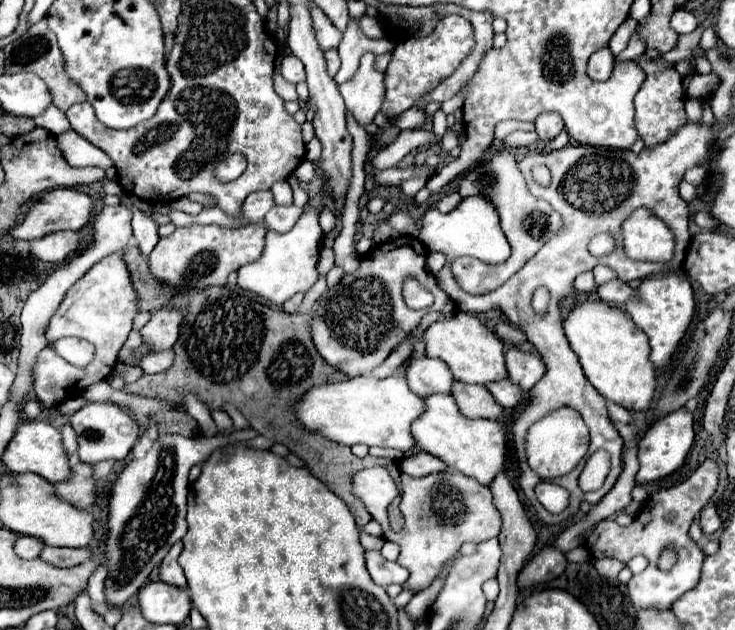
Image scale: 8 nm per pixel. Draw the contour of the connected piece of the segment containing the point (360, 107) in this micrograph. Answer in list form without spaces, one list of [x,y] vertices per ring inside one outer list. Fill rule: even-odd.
[[[372,53],[362,55],[360,69],[350,81],[340,85],[340,93],[346,109],[358,121],[358,125],[366,127],[374,121],[374,115],[380,111],[384,99],[384,73],[374,71]]]

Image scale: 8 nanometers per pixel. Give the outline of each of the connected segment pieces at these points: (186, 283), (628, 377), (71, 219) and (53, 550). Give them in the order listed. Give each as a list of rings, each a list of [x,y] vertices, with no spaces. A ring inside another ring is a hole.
[[[188,225],[178,227],[172,235],[162,237],[158,245],[152,249],[150,273],[162,285],[168,287],[188,287],[188,289],[206,289],[214,285],[224,285],[226,277],[232,271],[238,271],[242,265],[256,261],[262,255],[264,239],[267,233],[265,227],[247,225],[240,229],[220,227],[220,225]]]
[[[584,301],[568,313],[562,325],[586,379],[602,397],[634,411],[640,411],[650,403],[656,381],[652,363],[648,361],[648,337],[622,309],[604,301]]]
[[[54,189],[44,193],[38,201],[30,201],[26,203],[28,211],[22,219],[20,225],[12,227],[8,231],[8,235],[12,239],[38,239],[42,235],[48,235],[52,231],[60,231],[60,229],[70,229],[70,231],[80,231],[92,217],[92,197],[88,197],[86,193],[74,191],[74,189]]]
[[[44,545],[40,559],[56,567],[74,567],[84,563],[90,557],[88,549],[68,549],[68,547],[50,547]]]

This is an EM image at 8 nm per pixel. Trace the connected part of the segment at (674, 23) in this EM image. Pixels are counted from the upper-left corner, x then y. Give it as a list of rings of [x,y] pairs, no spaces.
[[[678,9],[676,15],[672,15],[670,19],[670,27],[676,31],[676,33],[692,33],[698,23],[696,23],[696,17],[690,13],[690,11],[684,11],[684,9]]]

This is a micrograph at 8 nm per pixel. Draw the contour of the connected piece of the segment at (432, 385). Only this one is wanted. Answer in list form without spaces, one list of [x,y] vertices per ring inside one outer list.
[[[412,359],[404,371],[408,387],[418,395],[432,395],[432,393],[450,393],[452,387],[452,373],[448,365],[440,359]]]

